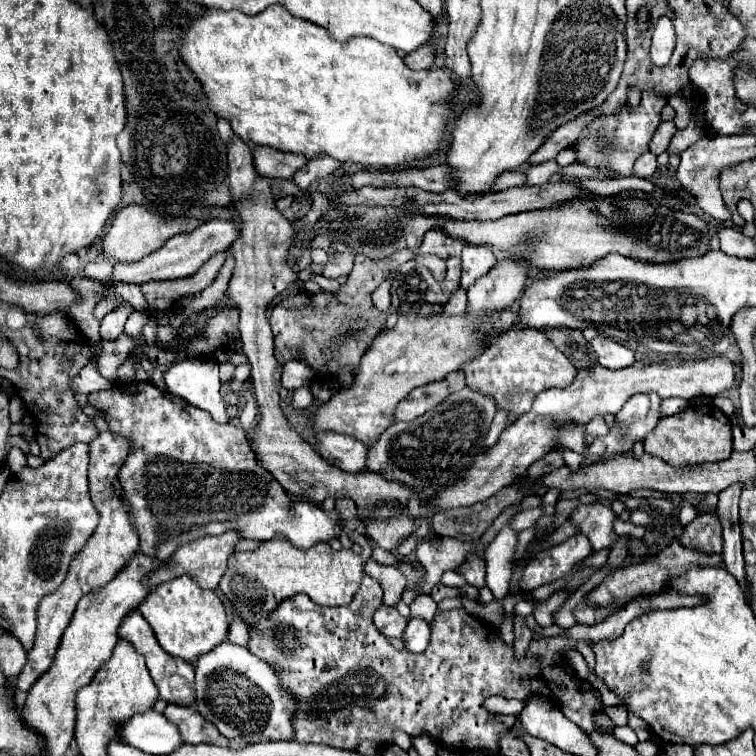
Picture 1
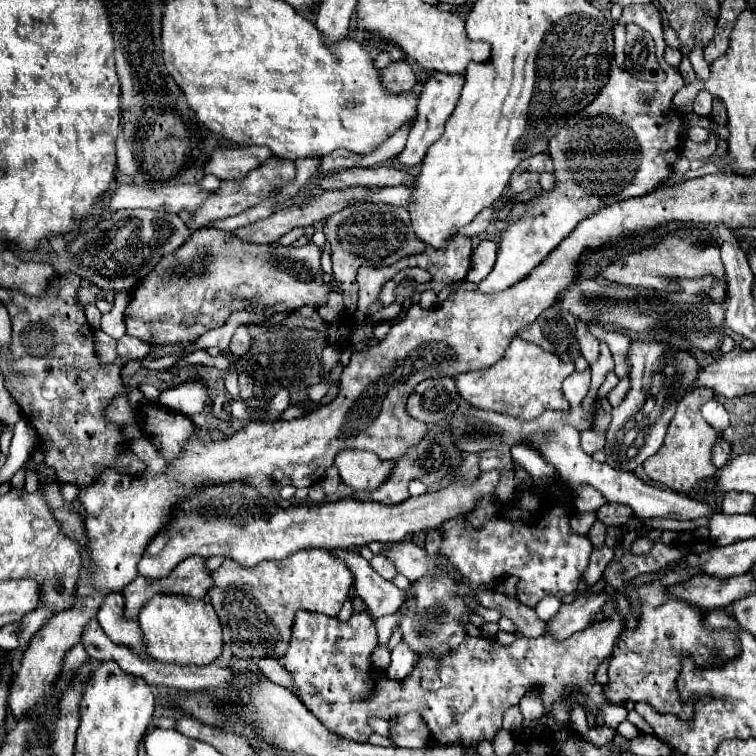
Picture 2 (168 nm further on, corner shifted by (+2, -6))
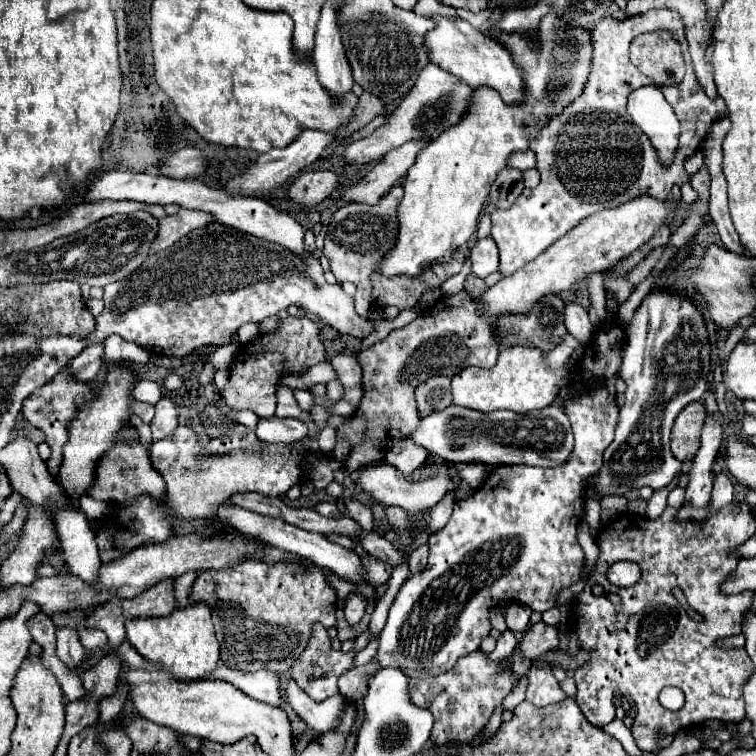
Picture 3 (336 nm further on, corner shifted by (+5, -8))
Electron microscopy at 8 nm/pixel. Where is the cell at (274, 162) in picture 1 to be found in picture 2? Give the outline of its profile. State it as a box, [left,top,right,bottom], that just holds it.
[205,147,275,181]

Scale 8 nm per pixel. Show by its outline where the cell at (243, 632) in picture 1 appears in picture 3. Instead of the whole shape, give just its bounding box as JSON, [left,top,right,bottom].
[284,679,342,733]

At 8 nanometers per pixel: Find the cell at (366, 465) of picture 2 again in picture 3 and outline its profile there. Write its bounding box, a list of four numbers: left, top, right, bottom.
[358,463,454,517]

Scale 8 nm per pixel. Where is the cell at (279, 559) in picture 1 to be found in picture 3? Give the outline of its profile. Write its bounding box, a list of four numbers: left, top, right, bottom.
[190,559,336,675]

